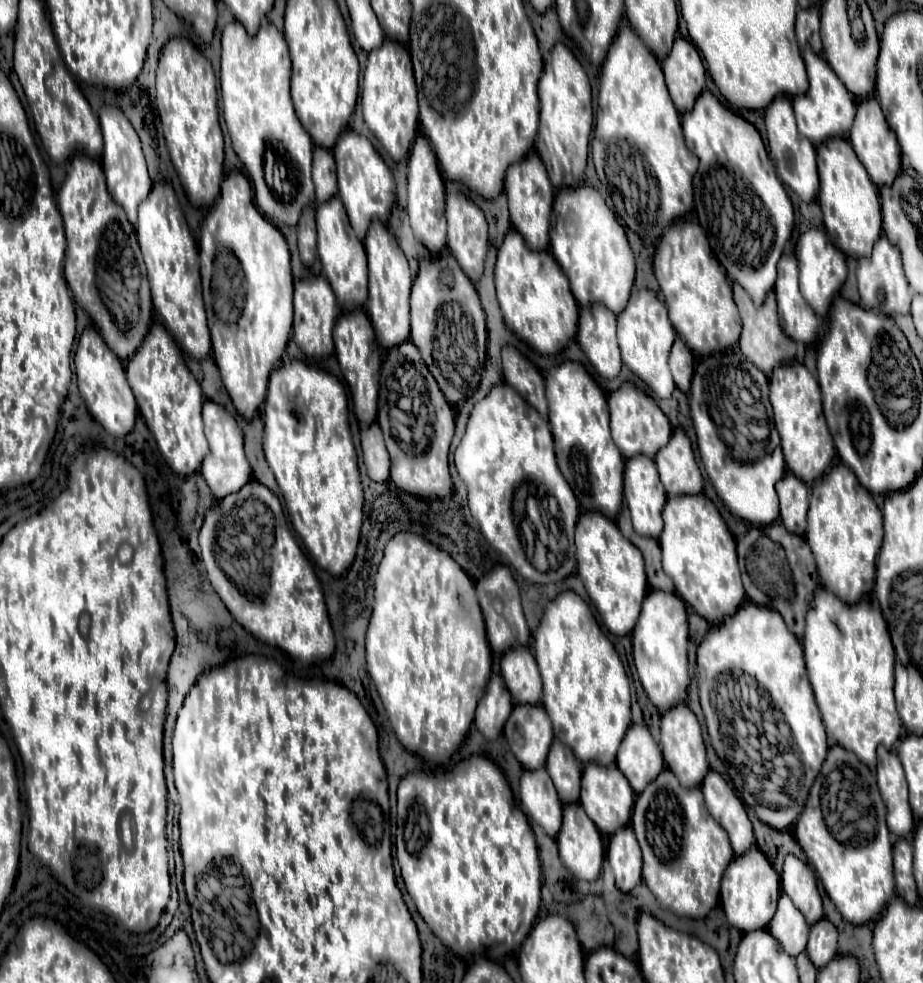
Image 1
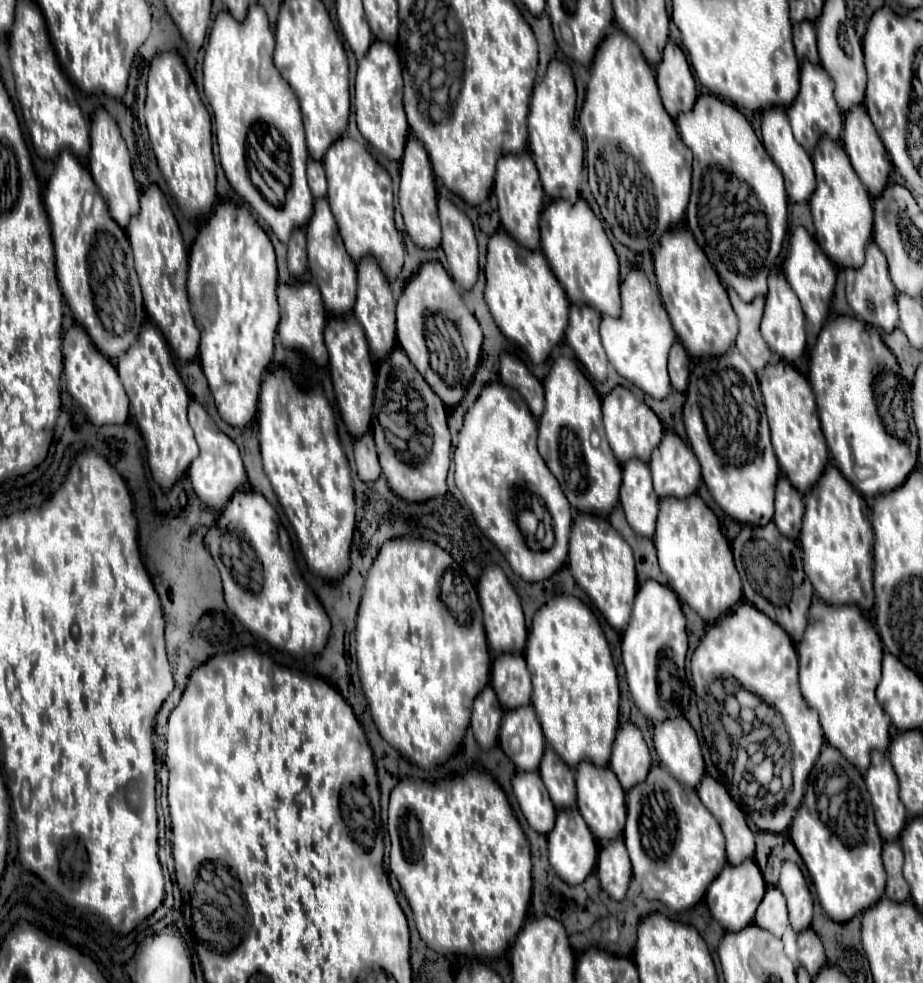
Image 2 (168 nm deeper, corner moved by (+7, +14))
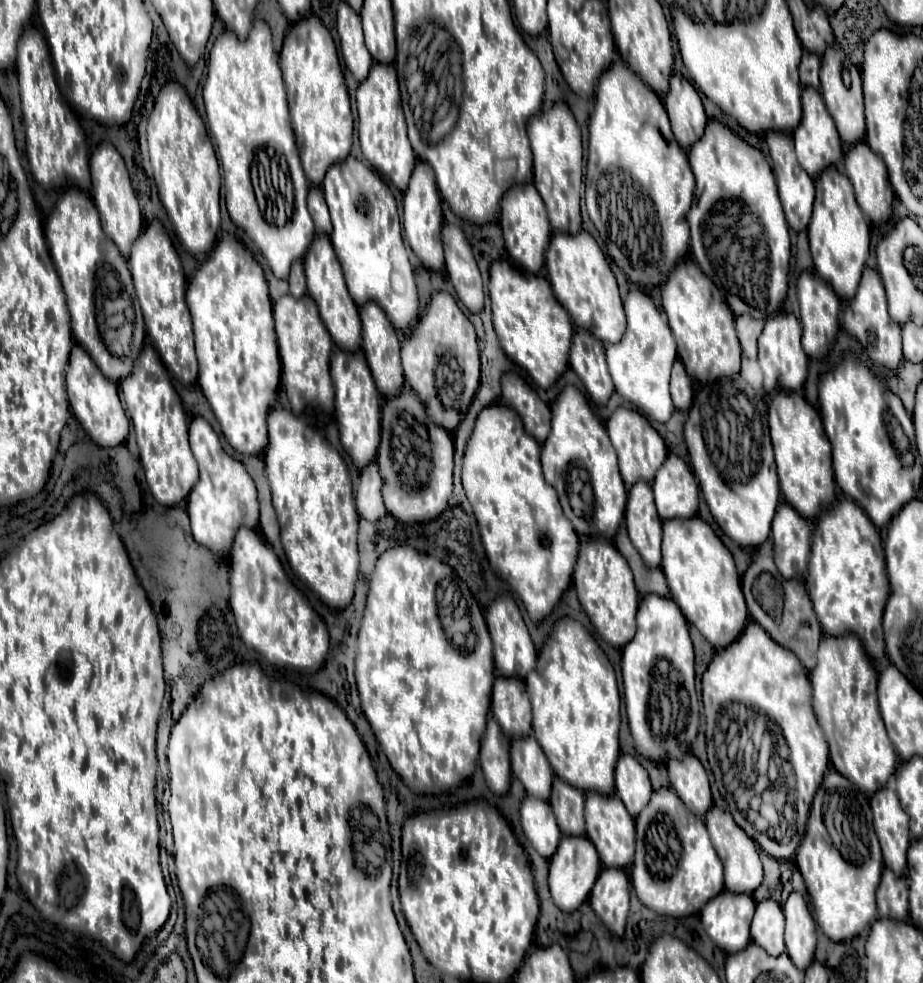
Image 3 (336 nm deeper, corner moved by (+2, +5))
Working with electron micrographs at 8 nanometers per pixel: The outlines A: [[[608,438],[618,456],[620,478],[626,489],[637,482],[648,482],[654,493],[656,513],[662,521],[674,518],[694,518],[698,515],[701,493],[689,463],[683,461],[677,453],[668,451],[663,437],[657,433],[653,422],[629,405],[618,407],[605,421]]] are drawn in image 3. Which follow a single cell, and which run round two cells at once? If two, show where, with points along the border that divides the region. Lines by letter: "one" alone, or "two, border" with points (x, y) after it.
A: two, border (669, 452), (658, 468), (649, 484)

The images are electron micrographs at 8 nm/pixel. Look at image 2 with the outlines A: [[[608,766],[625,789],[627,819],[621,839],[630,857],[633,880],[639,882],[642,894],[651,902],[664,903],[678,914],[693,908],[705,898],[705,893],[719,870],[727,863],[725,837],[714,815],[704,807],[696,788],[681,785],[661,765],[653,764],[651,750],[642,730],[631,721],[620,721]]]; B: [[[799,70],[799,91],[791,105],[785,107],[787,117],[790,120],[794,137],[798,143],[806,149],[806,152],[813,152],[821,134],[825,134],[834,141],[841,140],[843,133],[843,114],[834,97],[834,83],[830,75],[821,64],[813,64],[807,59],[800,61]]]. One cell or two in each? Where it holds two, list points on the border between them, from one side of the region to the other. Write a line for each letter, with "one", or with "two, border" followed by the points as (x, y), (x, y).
A: two, border (653, 764), (648, 770), (647, 775), (641, 781), (634, 784), (627, 792)
B: one

